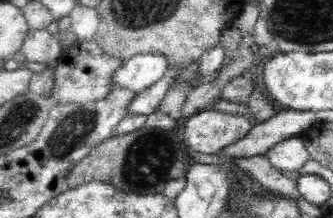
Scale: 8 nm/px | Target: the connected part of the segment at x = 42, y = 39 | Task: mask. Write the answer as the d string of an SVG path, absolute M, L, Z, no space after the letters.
M38 29L38 31L30 31L26 35L26 41L22 45L22 53L26 55L26 63L28 61L42 63L42 65L56 69L56 65L60 63L58 59L62 55L62 45L46 29Z

